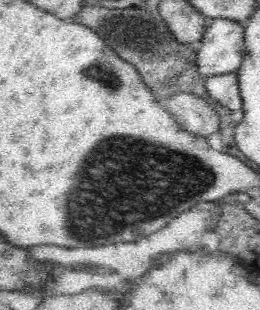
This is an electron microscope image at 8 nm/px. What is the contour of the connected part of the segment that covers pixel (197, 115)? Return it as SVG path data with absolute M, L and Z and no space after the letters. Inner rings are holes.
M190 92L174 93L164 107L174 116L176 123L188 133L208 137L220 131L220 118L208 102Z

